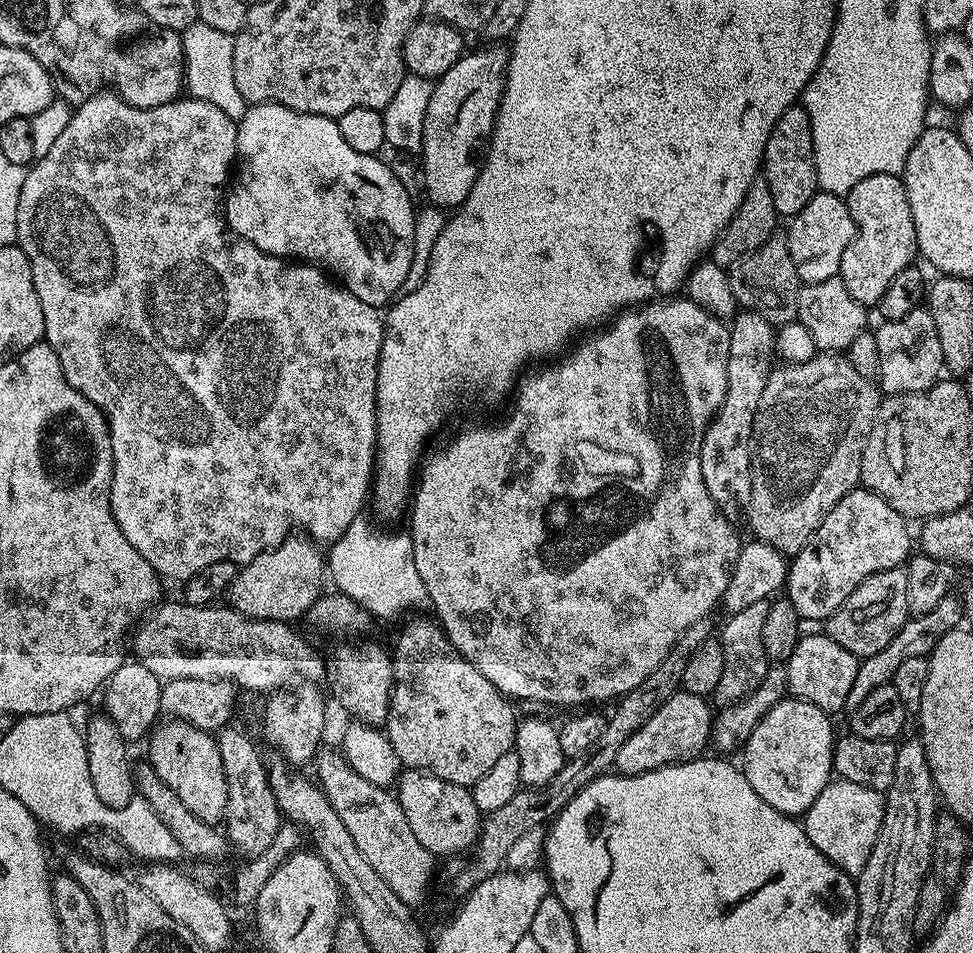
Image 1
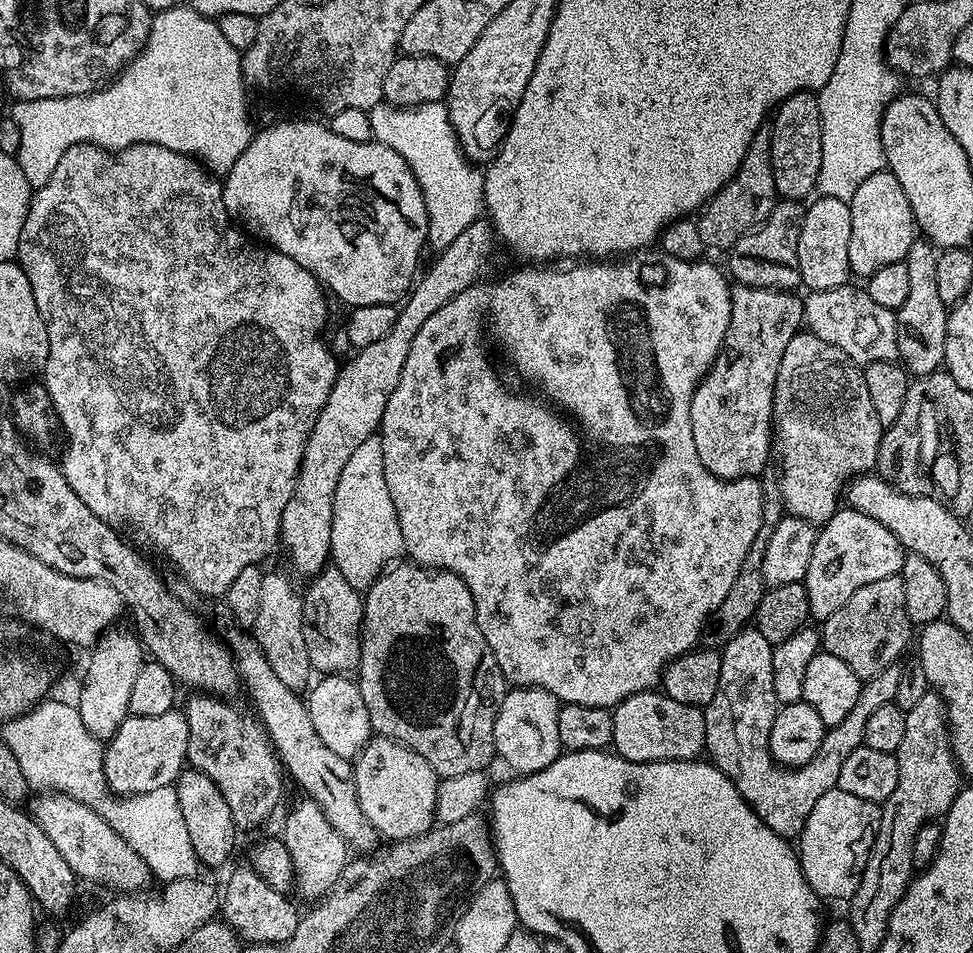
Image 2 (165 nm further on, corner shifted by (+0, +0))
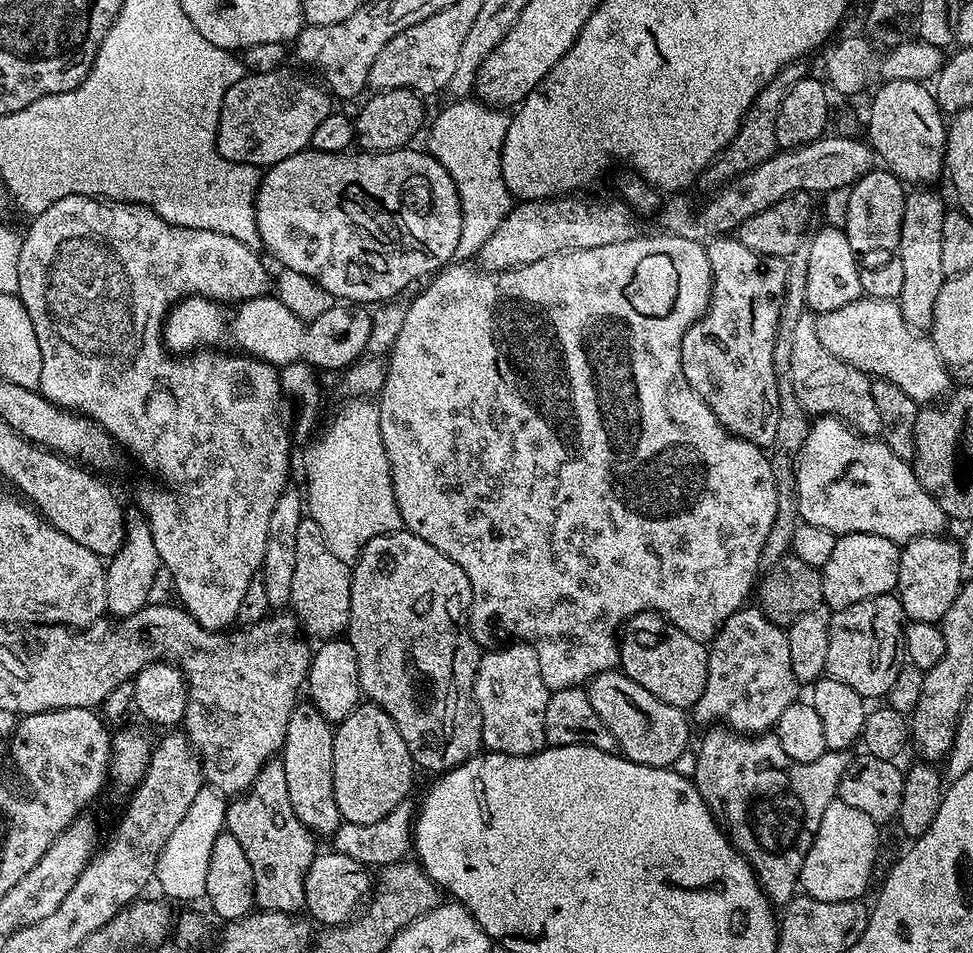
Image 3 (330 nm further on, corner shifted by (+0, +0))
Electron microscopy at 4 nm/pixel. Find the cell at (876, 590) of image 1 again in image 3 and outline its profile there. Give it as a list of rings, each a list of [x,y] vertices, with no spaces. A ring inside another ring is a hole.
[[[887,592],[854,606],[837,608],[830,618],[830,647],[826,650],[826,672],[838,682],[846,682],[850,690],[858,690],[865,698],[887,697],[902,663],[902,641],[906,617],[899,595]]]

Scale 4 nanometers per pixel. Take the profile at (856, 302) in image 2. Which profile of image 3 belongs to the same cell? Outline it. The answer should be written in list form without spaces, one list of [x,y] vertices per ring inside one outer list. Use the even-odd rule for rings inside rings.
[[[861,295],[859,300],[850,302],[850,306],[819,313],[816,333],[818,342],[822,342],[834,358],[842,358],[842,362],[862,370],[870,378],[894,382],[894,386],[910,394],[917,405],[924,406],[947,397],[953,387],[953,377],[931,339],[904,321],[895,300]]]

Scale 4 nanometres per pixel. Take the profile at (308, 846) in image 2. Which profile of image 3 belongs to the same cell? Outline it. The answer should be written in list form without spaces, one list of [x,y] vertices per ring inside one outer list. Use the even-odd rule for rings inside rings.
[[[311,702],[297,703],[290,714],[290,722],[286,722],[286,738],[282,749],[282,763],[286,774],[286,790],[290,790],[290,806],[294,806],[294,814],[317,837],[331,838],[341,826],[338,802],[334,802],[334,728],[327,718],[316,709]]]

